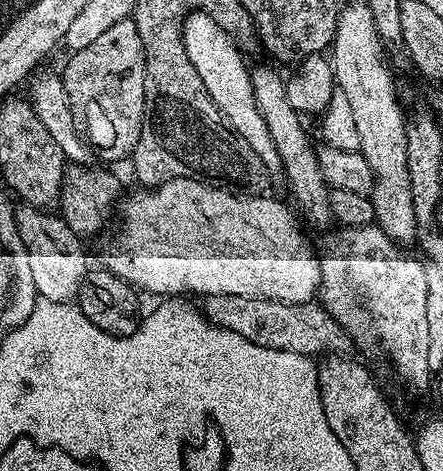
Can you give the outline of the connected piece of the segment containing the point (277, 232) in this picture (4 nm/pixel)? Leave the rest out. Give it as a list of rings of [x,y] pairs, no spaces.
[[[173,178],[163,182],[161,186],[139,189],[139,194],[130,194],[122,202],[122,239],[118,247],[111,254],[102,258],[101,265],[117,278],[122,278],[135,291],[147,290],[150,294],[166,294],[162,296],[190,296],[186,294],[227,294],[228,296],[244,296],[245,298],[263,298],[277,302],[314,302],[320,290],[320,275],[305,242],[298,236],[298,232],[291,218],[280,208],[272,198],[241,198],[241,193],[231,192],[218,184],[200,182],[197,178]]]

